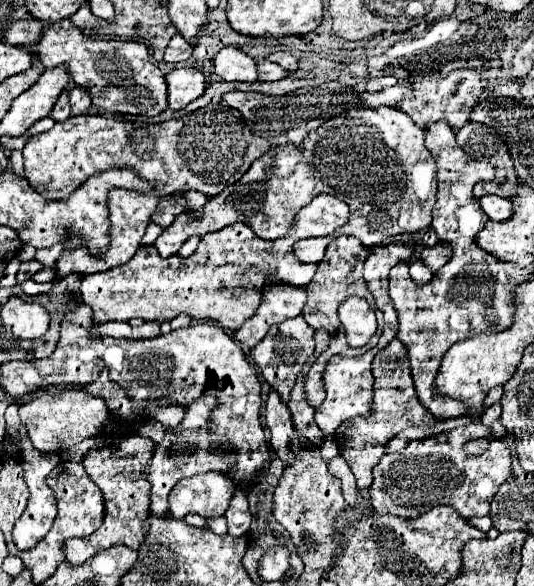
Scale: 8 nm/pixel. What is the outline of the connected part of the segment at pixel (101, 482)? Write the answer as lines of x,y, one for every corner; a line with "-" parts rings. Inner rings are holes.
128,437
122,443
105,447
102,449
92,449
81,462
90,479
102,489
104,493
104,505
106,505
106,515
102,527
92,533
88,539
72,539
66,541
64,551
66,551
66,561
72,565
80,565
92,555
96,555
98,549
110,547
110,545
128,545
130,549
138,549
140,543
144,541
146,529
144,521
150,513
150,485
142,473
142,467
148,465
154,451
154,441
144,437

